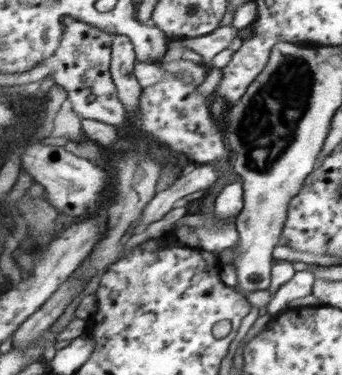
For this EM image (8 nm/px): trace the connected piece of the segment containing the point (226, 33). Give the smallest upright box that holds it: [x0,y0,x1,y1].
[182,26,239,64]

